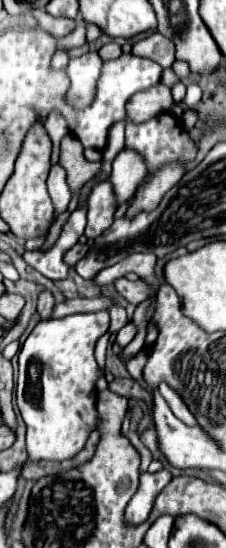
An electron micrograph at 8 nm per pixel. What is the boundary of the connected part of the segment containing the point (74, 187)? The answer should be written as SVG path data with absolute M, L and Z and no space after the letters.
M65 135L61 139L61 159L59 159L59 163L67 173L67 185L71 189L71 195L77 193L85 185L85 181L89 181L101 169L101 161L89 163L83 157L83 145L77 139L73 139L71 135Z

